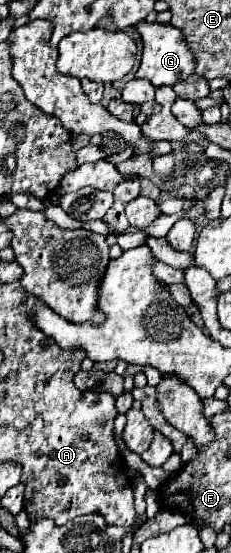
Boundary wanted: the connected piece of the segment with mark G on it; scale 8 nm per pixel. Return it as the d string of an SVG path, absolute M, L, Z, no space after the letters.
M140 22L136 24L142 40L144 40L144 52L142 62L136 72L136 78L148 78L154 86L174 86L176 82L186 80L196 70L196 58L194 52L186 46L184 34L176 30L170 24L158 24L158 22Z

